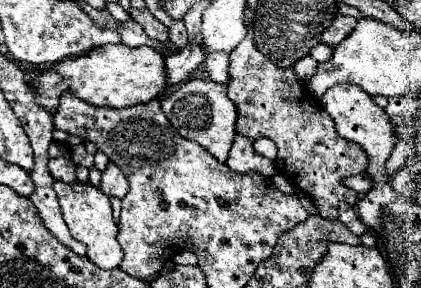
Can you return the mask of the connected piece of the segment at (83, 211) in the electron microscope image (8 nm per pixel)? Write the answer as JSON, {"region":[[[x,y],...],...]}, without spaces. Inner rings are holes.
{"region":[[[54,182],[54,190],[62,208],[62,216],[70,228],[70,234],[76,240],[86,244],[86,256],[90,258],[90,262],[94,262],[98,268],[104,268],[104,270],[118,268],[122,262],[122,250],[116,240],[118,224],[114,222],[114,216],[112,216],[110,198],[100,188],[94,188],[92,184],[86,184],[86,182],[84,184],[82,182],[74,182],[74,184]]]}

